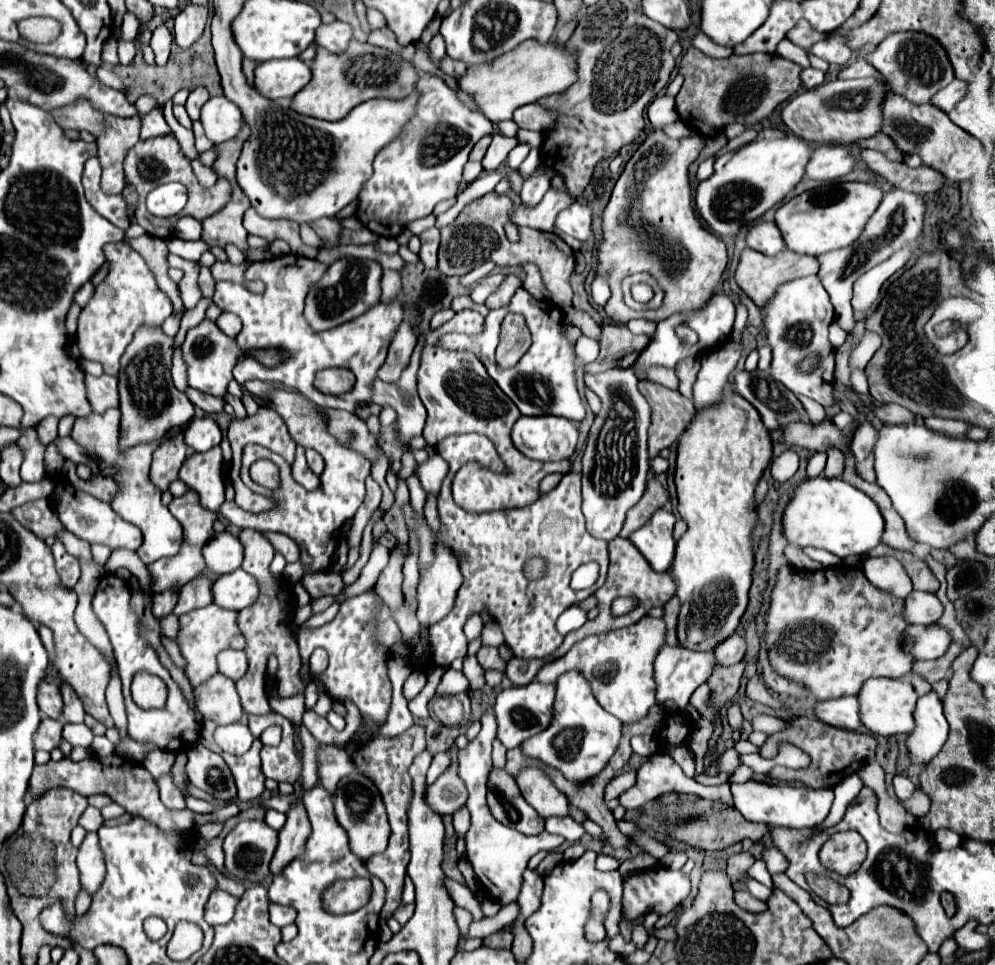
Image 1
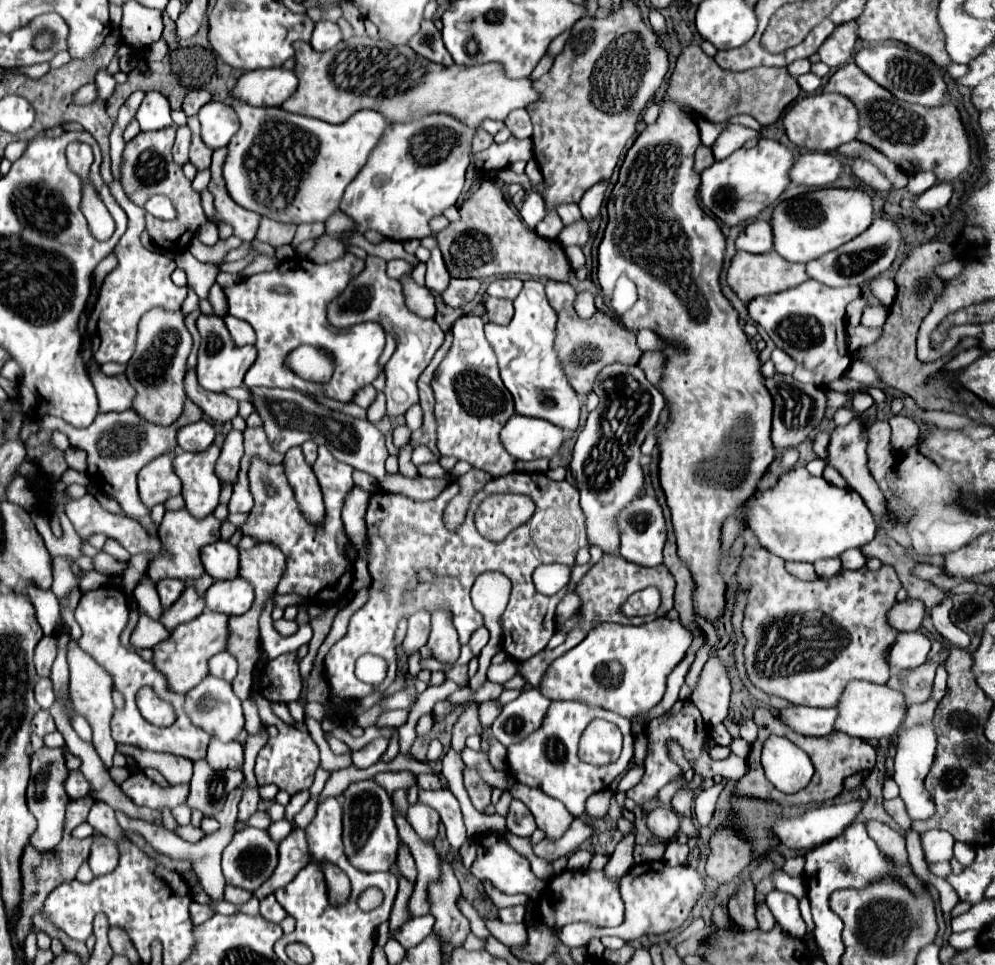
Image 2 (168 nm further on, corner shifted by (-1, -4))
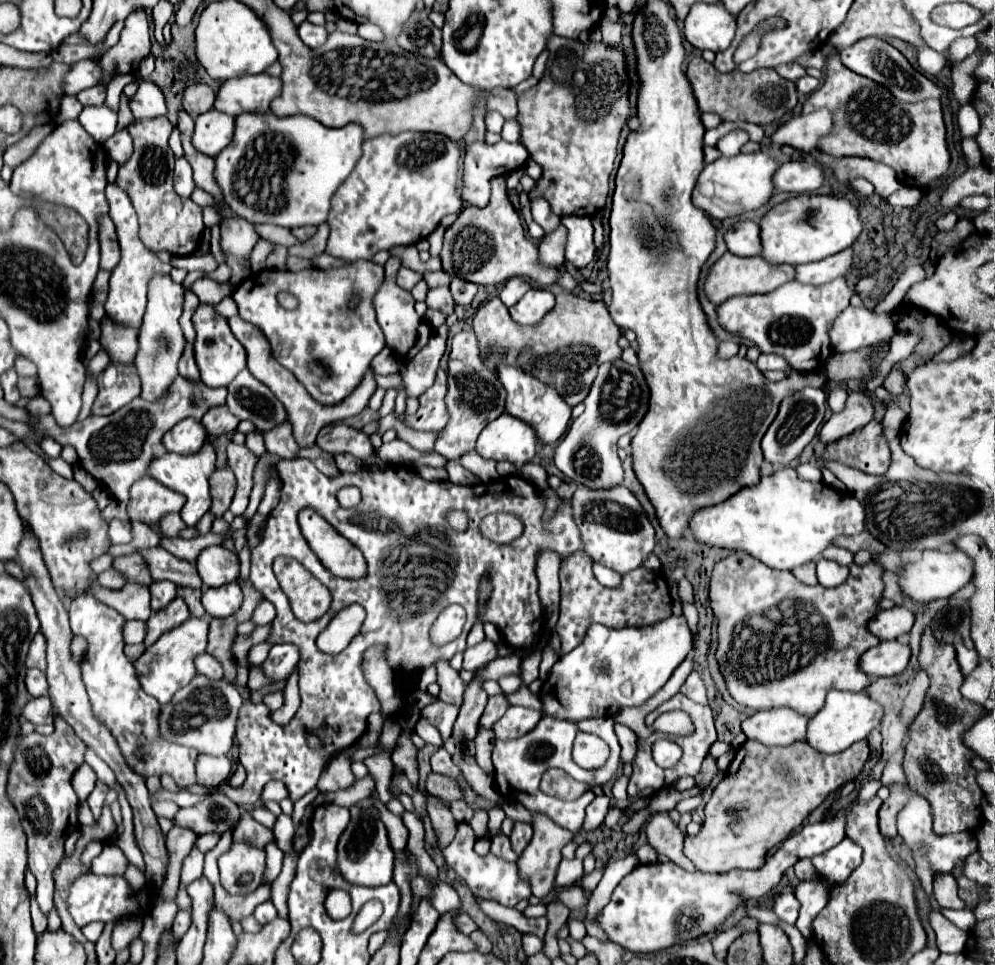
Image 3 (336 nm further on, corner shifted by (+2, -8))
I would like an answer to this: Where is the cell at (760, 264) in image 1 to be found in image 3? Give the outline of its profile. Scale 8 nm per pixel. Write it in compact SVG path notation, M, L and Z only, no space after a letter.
M724 252L724 256L718 258L710 266L706 282L704 282L704 292L706 292L706 298L712 304L720 304L726 298L738 296L738 294L766 294L766 292L772 292L772 290L776 290L778 286L782 286L784 282L790 282L790 280L794 280L794 266L790 266L790 264L768 264L760 256L742 258L742 256L734 256L730 252Z

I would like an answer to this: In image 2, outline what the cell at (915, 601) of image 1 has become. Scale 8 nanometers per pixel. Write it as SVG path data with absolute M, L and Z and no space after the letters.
M903 600L897 602L891 610L889 610L889 622L891 626L895 626L899 632L913 632L919 630L923 624L923 618L927 616L927 608L923 602L919 600Z

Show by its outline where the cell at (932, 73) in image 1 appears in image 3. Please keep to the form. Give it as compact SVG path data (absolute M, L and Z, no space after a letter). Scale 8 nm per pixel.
M862 38L860 42L840 50L840 60L844 66L848 66L850 70L866 76L866 78L872 78L876 82L880 82L882 86L886 86L896 98L904 100L904 102L922 102L922 100L928 100L928 98L940 98L942 92L940 88L928 80L924 74L920 74L918 70L912 68L912 64L900 54L900 50L896 50L894 46L890 46L888 42L884 42L882 38Z

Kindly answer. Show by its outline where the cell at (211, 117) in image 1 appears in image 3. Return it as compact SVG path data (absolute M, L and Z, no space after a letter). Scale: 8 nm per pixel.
M214 108L196 118L192 146L198 152L216 158L220 150L232 142L232 136L234 136L234 118Z

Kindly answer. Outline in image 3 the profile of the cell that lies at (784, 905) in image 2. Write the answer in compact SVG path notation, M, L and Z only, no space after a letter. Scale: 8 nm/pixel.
M782 892L776 896L774 902L774 912L778 914L780 920L794 924L798 918L798 910L800 910L800 902L796 900L796 896L792 892Z

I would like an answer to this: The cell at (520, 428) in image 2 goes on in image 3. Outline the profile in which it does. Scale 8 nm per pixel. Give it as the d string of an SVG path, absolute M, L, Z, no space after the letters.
M500 414L480 432L476 452L488 460L508 460L516 466L524 466L534 458L536 442L536 432L526 422L510 414Z

